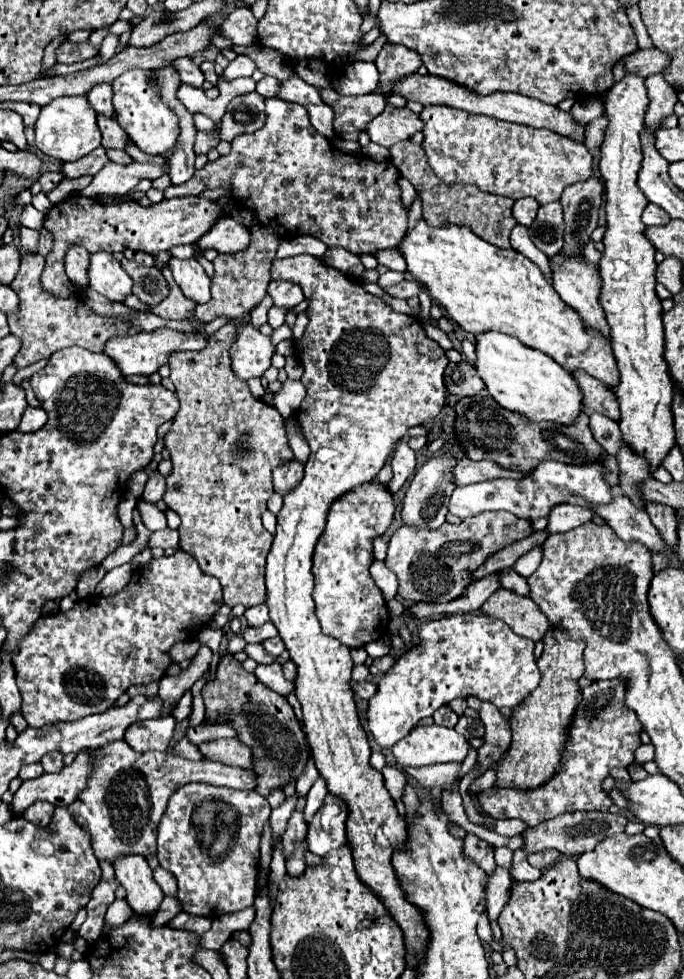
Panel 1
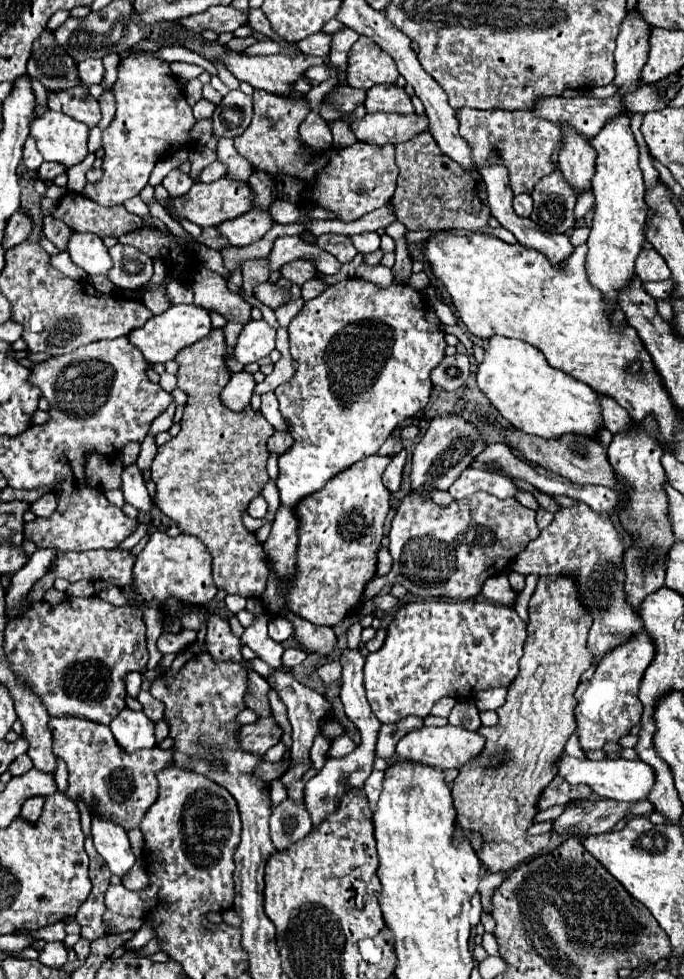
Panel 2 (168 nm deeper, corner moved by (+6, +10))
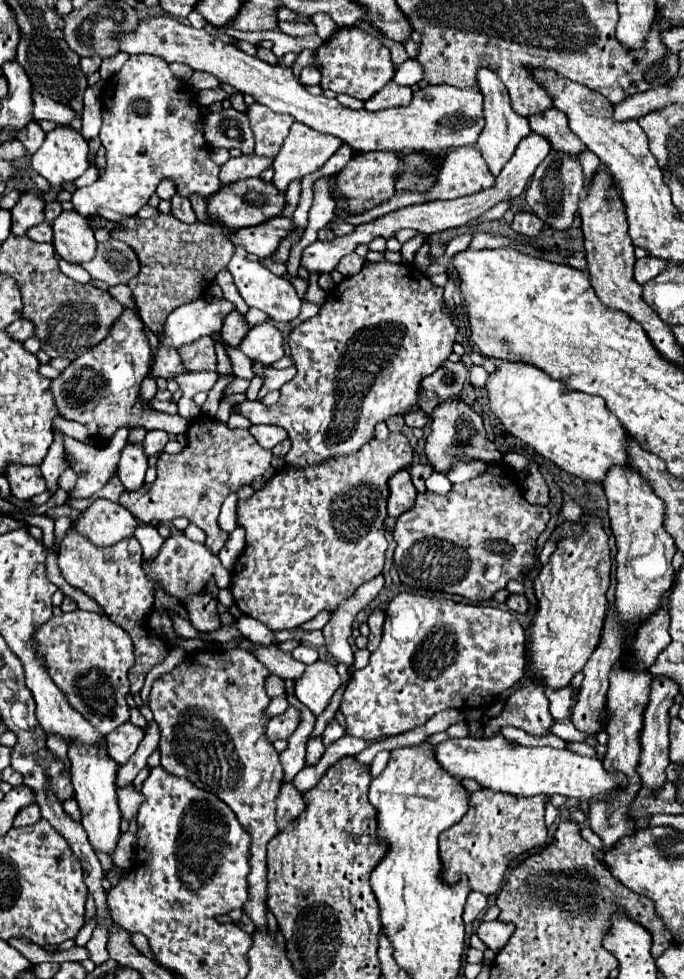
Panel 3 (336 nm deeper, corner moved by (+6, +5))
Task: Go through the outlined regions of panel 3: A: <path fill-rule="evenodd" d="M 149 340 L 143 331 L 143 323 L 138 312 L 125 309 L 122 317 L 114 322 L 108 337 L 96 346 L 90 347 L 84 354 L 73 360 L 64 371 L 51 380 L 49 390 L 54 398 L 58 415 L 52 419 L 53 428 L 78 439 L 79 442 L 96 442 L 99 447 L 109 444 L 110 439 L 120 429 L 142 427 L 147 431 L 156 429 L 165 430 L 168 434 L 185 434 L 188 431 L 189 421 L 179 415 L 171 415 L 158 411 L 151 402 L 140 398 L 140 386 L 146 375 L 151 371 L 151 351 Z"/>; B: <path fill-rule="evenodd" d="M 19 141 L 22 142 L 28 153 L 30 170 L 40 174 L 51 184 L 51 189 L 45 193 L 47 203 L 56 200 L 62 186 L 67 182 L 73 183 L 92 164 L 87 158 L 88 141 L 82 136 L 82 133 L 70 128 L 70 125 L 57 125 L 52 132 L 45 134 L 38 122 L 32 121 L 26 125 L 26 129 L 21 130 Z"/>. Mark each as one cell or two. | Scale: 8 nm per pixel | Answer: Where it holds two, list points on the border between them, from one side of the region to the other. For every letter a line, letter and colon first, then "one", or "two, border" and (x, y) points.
A: two, border (58, 415), (80, 423), (86, 429), (92, 441)
B: two, border (45, 134), (38, 149), (28, 158)

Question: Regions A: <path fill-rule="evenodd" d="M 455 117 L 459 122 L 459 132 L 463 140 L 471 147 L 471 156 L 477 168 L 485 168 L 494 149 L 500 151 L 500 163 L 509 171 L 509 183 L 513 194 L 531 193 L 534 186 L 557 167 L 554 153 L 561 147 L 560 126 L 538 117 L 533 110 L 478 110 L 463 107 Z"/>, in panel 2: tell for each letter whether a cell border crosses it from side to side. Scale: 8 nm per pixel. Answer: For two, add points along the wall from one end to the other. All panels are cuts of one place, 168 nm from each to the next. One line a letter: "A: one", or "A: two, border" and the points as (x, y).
A: one

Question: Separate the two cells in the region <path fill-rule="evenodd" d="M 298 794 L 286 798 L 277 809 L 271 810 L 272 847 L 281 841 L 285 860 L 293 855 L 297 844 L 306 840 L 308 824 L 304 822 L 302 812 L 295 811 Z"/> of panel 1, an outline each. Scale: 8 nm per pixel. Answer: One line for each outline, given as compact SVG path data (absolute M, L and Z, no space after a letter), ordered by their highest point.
M298 794L293 795L291 798L286 798L277 809L271 810L270 814L270 827L272 828L272 847L275 848L277 842L282 840L288 820L292 813L295 811L296 803L298 802Z
M294 811L288 820L286 831L281 840L285 860L293 855L297 844L300 844L301 840L306 840L307 832L308 824L304 822L303 813Z

